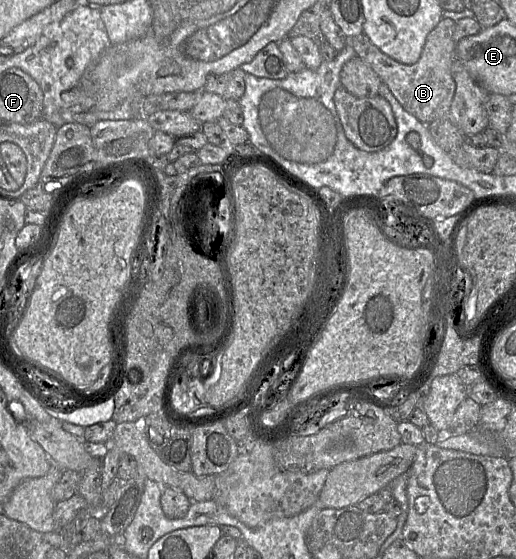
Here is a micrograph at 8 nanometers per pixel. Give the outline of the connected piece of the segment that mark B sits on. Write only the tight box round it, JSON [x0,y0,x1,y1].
[350,18,456,124]

